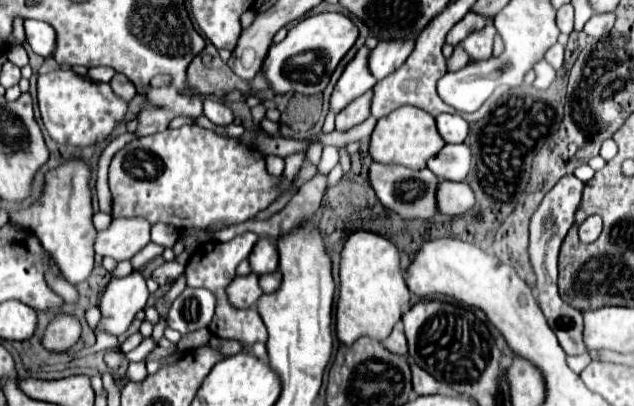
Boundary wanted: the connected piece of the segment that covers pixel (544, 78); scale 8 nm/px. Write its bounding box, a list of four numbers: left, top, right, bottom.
[534,61,556,91]

